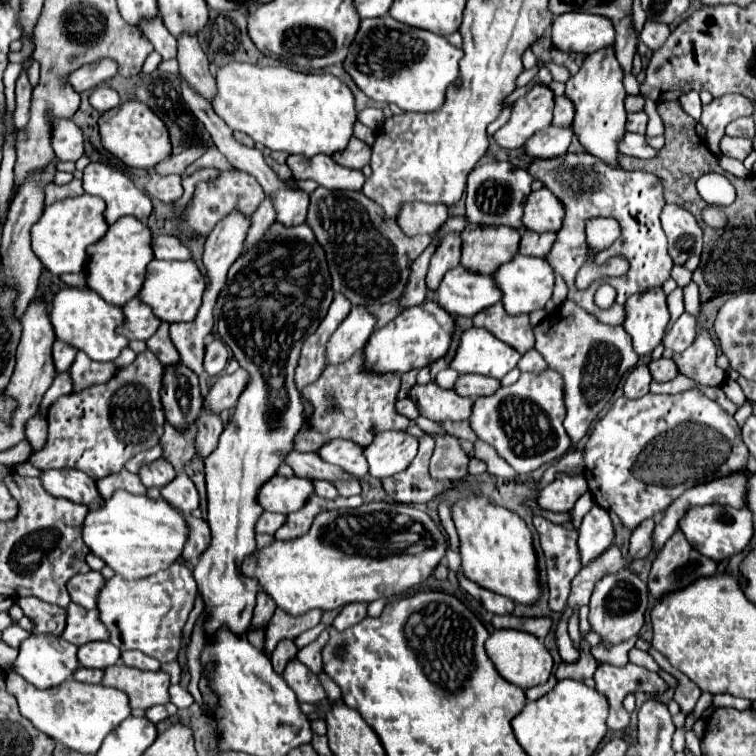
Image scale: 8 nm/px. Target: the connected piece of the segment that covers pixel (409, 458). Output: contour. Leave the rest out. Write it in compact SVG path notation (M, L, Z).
M408 431L376 433L374 441L364 449L370 475L376 479L390 477L410 467L418 451L418 439Z

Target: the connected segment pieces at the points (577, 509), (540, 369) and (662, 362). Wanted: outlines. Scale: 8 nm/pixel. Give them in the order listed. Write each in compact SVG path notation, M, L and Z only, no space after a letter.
M584 493L578 501L576 501L576 505L568 511L570 513L570 517L572 517L572 525L578 529L582 522L582 515L590 509L594 505L594 501L592 501L592 495L590 493Z
M530 349L526 355L522 355L522 359L518 361L518 369L522 373L544 373L548 369L548 363L544 361L544 357L540 357L540 353L536 349Z
M660 357L656 361L650 361L648 367L650 367L650 373L652 373L654 381L670 381L678 373L676 363L672 359L666 359L666 357Z

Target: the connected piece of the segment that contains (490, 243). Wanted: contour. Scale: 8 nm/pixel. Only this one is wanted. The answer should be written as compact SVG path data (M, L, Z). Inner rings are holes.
M466 225L462 231L462 267L472 271L472 273L482 273L482 275L492 275L502 263L510 261L518 253L518 243L520 243L520 233L508 227L480 227L480 225Z

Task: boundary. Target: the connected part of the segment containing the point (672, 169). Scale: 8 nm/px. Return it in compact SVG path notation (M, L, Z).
M666 101L666 103L658 103L658 113L664 121L664 147L660 149L660 157L652 159L652 161L638 161L634 157L626 157L620 155L620 167L624 171L644 171L650 175L656 175L662 183L664 189L664 199L666 203L676 203L680 207L684 207L686 211L690 211L698 221L700 221L700 211L706 207L706 201L698 195L696 191L696 179L708 171L718 171L722 173L716 155L708 149L706 141L694 131L696 121L692 117L688 117L678 101Z

